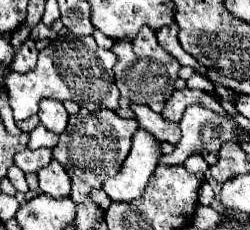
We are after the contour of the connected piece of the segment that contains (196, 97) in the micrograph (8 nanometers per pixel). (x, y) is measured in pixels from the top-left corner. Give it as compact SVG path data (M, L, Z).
M182 89L182 91L174 91L172 93L172 97L166 101L166 105L164 105L164 111L162 111L162 117L164 119L168 119L168 121L174 121L174 123L178 123L180 119L182 119L182 115L184 115L184 111L186 111L186 107L190 107L190 105L204 105L204 107L208 107L208 109L212 109L212 111L216 111L216 113L220 113L220 115L228 115L224 109L222 109L222 105L210 95L210 93L204 93L204 91L198 91L198 89Z

